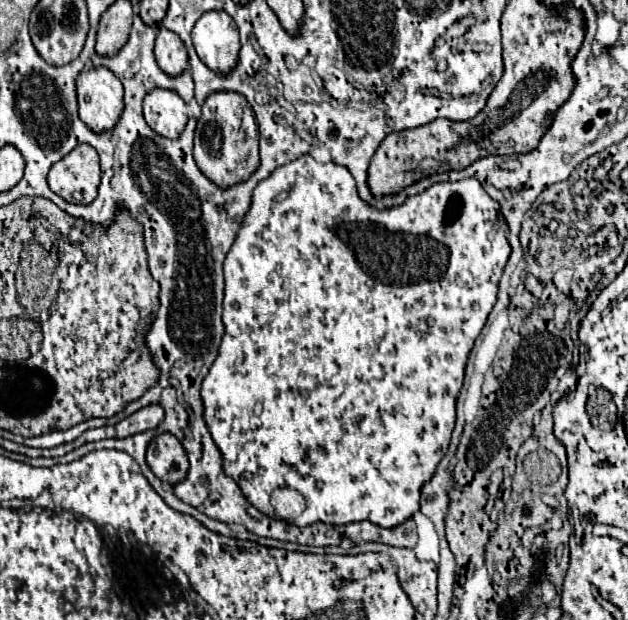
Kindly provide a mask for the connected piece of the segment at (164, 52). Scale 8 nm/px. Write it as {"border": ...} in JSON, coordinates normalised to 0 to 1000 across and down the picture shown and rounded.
{"border":[[[256,44],[247,63],[247,95],[266,121],[285,121],[298,108],[298,79],[285,56]]]}

